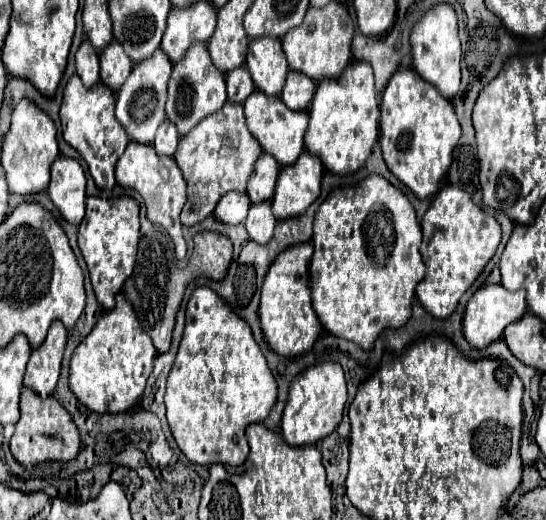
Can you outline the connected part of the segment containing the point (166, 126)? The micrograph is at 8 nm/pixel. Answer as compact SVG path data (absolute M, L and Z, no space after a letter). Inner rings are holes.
M164 121L160 127L158 127L158 133L156 133L156 141L154 141L154 149L160 157L168 155L172 157L176 153L176 145L178 145L178 131L174 129L174 123L172 121Z

